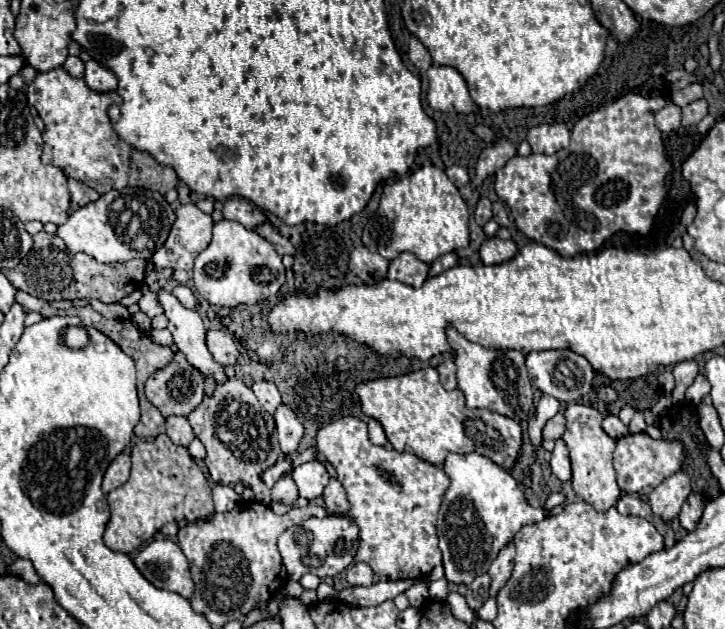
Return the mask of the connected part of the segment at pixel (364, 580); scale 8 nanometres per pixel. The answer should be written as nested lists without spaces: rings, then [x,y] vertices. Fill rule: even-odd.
[[[354,563],[346,569],[348,573],[348,583],[350,585],[372,585],[374,583],[374,573],[368,567],[368,563]]]

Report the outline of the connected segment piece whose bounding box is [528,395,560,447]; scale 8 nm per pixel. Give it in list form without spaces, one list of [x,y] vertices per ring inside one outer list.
[[[542,395],[538,407],[536,407],[536,413],[534,417],[530,419],[528,423],[528,433],[530,433],[530,439],[534,443],[534,447],[540,447],[542,443],[542,427],[546,425],[548,419],[552,419],[556,413],[560,411],[560,401],[556,401],[554,397],[550,395]]]

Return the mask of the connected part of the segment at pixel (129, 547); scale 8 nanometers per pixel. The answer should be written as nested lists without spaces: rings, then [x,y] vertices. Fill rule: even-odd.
[[[168,435],[152,441],[140,441],[132,449],[130,479],[108,493],[110,521],[104,531],[104,543],[112,551],[132,553],[154,537],[166,523],[182,519],[200,519],[214,511],[212,489],[186,447],[174,445]]]

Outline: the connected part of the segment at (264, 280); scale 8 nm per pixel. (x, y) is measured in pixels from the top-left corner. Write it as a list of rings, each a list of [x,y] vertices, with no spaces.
[[[224,219],[214,225],[214,237],[210,245],[196,257],[192,279],[196,291],[212,305],[254,305],[278,297],[278,291],[284,285],[284,265],[282,257],[264,237],[260,237],[256,231],[248,231],[236,221]]]

